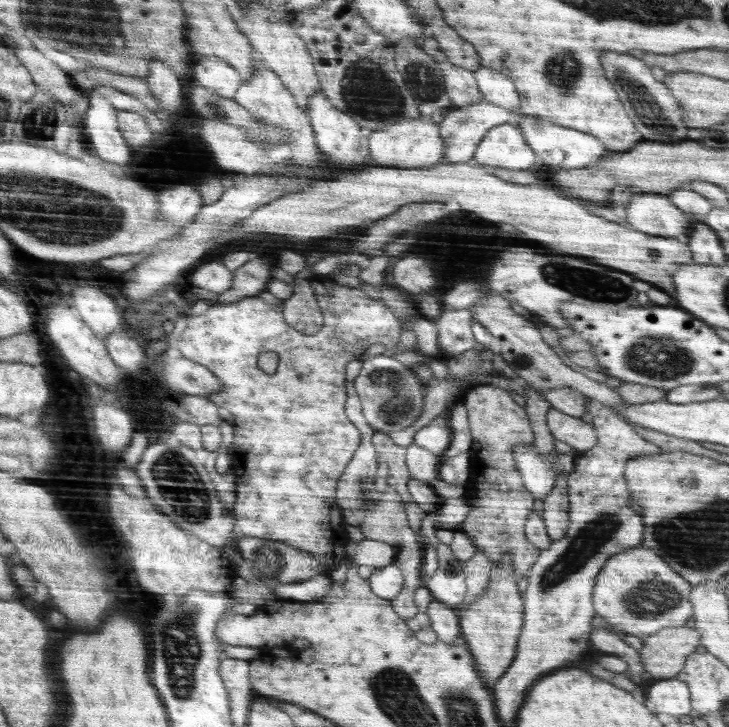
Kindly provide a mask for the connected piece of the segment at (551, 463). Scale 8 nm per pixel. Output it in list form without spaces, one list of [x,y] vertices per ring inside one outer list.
[[[520,443],[516,448],[518,469],[525,487],[535,497],[542,499],[554,488],[560,474],[568,475],[575,469],[576,455],[559,453],[541,455],[532,444]]]

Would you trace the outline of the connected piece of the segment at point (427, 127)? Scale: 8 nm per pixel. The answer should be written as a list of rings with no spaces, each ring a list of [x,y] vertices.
[[[431,118],[402,119],[390,127],[374,131],[368,140],[373,166],[422,168],[438,164],[445,157],[445,142],[441,137],[440,125]]]

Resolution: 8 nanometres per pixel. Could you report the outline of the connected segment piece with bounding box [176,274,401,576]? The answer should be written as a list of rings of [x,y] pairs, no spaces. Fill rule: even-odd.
[[[326,275],[312,276],[311,279],[312,288],[314,289],[314,296],[316,296],[316,302],[318,302],[318,308],[322,312],[323,325],[322,328],[314,335],[302,335],[299,331],[292,328],[289,324],[284,322],[282,317],[282,308],[284,308],[284,301],[279,300],[278,306],[272,306],[263,302],[263,300],[257,295],[254,297],[247,297],[246,299],[234,302],[232,304],[217,304],[211,306],[205,313],[192,317],[186,325],[183,333],[178,337],[176,346],[180,350],[182,356],[188,360],[196,362],[211,370],[212,374],[216,378],[221,380],[223,388],[218,392],[209,394],[206,398],[210,399],[219,408],[226,408],[234,415],[233,426],[234,444],[236,445],[236,456],[244,456],[244,458],[233,458],[235,464],[235,496],[236,500],[233,506],[236,524],[232,528],[233,539],[240,539],[243,536],[254,536],[264,539],[272,539],[283,543],[288,543],[290,546],[309,552],[315,556],[315,559],[321,566],[321,574],[330,575],[335,569],[335,566],[344,558],[346,558],[346,544],[350,542],[344,528],[344,522],[342,522],[342,512],[338,508],[335,488],[342,474],[342,471],[346,468],[348,461],[353,457],[354,451],[360,444],[361,434],[355,424],[352,424],[352,420],[345,413],[345,402],[347,399],[346,389],[344,388],[344,382],[346,381],[345,372],[346,366],[352,363],[353,360],[361,358],[362,354],[367,348],[370,348],[372,344],[384,344],[387,353],[392,353],[396,349],[399,338],[401,337],[401,326],[398,319],[392,314],[390,308],[386,308],[384,303],[380,300],[374,300],[370,298],[370,294],[362,292],[359,288],[352,288],[350,286],[342,286],[338,284],[333,278]],[[262,352],[276,352],[278,354],[278,369],[274,374],[265,374],[262,369],[258,367],[258,356]]]

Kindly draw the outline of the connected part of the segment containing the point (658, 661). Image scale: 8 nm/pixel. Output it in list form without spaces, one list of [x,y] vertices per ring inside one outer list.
[[[690,623],[681,627],[666,627],[656,634],[643,639],[643,647],[639,650],[645,670],[644,678],[652,683],[660,679],[673,679],[685,667],[686,659],[692,655],[701,644],[701,632]]]

